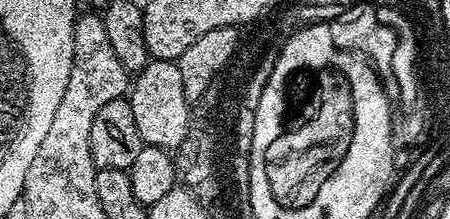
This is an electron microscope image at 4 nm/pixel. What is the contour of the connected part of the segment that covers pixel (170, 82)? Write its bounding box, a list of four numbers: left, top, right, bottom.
[127,60,190,152]

